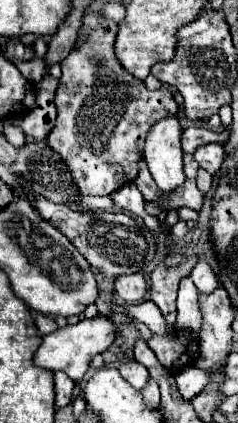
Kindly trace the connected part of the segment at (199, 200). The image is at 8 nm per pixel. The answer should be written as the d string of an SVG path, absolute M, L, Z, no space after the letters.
M184 155L184 173L186 173L186 181L170 191L170 193L160 193L160 201L156 201L156 205L172 211L178 207L190 207L194 211L202 209L204 203L204 193L196 187L196 171L198 171L198 163L194 159L194 155Z

